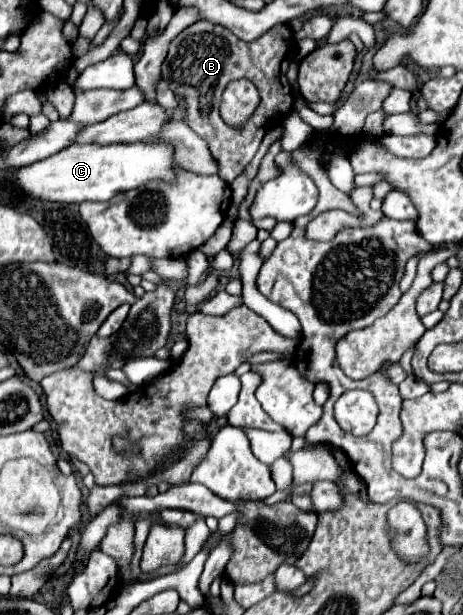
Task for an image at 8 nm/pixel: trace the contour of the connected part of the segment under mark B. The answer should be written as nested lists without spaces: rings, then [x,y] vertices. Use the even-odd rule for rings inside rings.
[[[195,22],[171,40],[161,76],[169,84],[173,94],[185,102],[187,124],[209,144],[215,162],[219,162],[219,176],[225,182],[231,184],[245,170],[245,166],[253,160],[267,130],[281,124],[291,112],[293,94],[285,74],[293,56],[295,38],[291,26],[285,24],[273,26],[253,42],[243,42],[223,26],[211,22]],[[239,78],[247,78],[257,86],[261,102],[243,128],[233,128],[221,118],[219,106],[221,94],[227,84]]]

